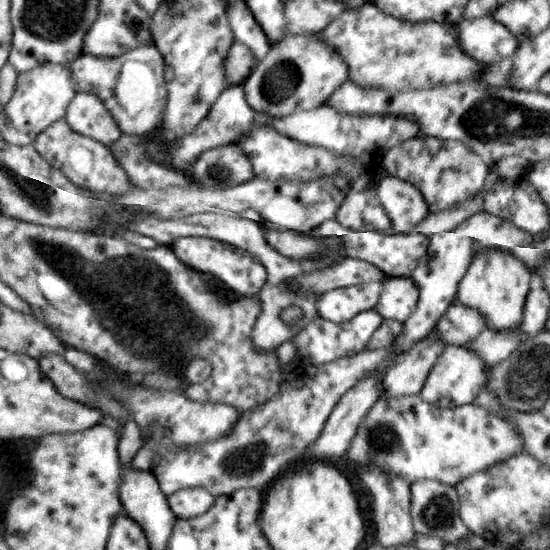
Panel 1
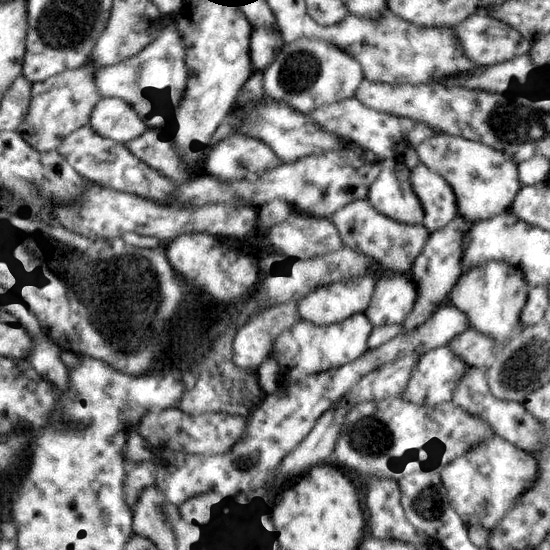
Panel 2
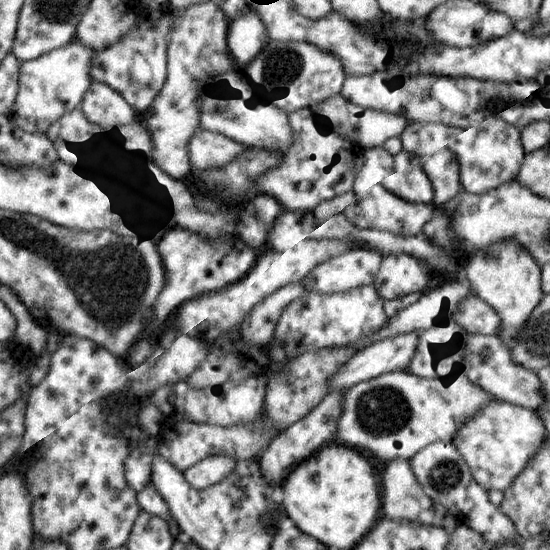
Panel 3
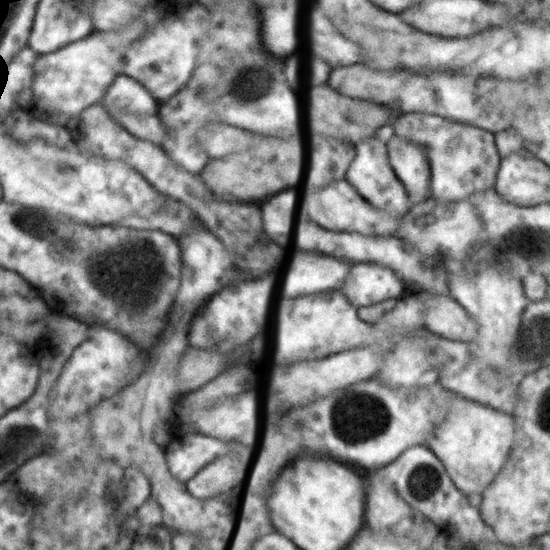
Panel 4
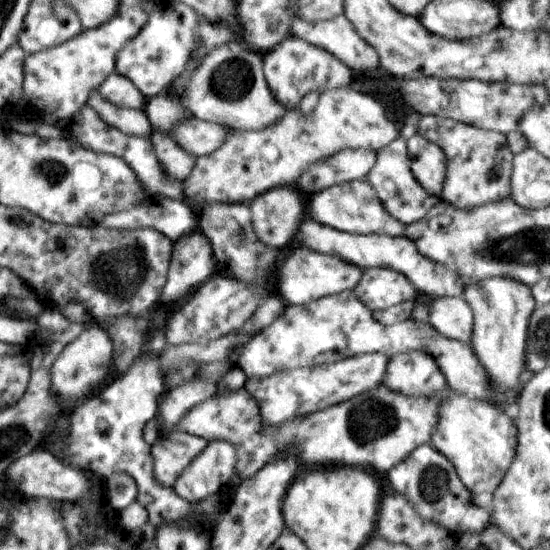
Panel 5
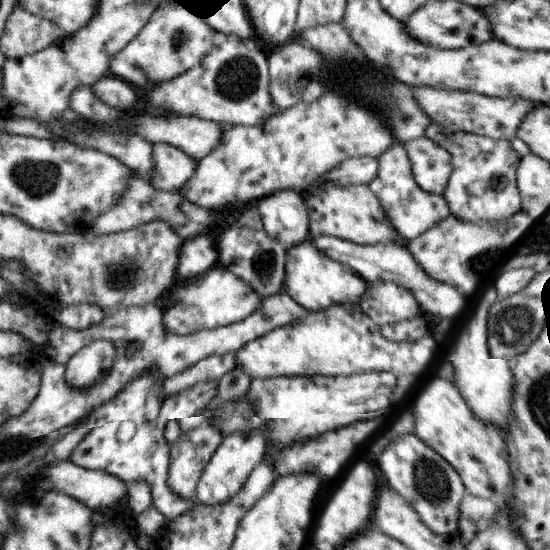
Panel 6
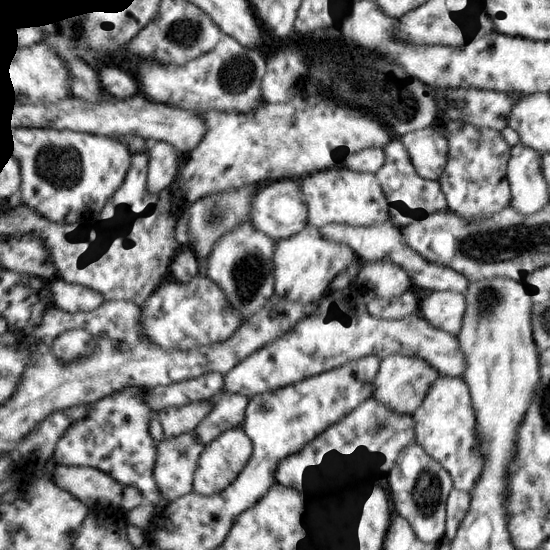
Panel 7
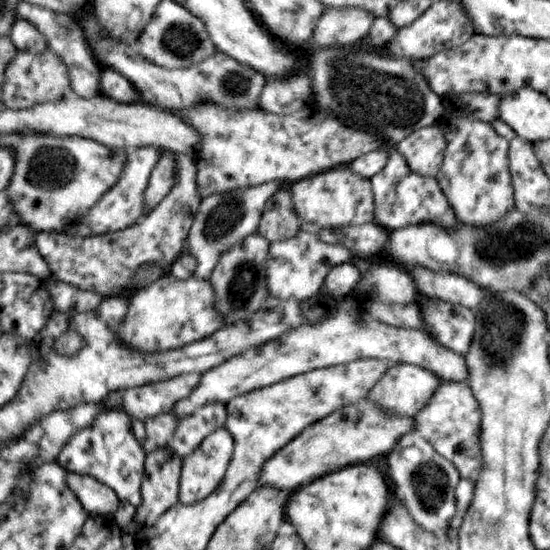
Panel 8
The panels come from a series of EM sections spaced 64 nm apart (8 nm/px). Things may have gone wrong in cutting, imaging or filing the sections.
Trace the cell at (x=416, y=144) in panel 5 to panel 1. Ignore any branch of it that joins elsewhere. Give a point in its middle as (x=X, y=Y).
(x=406, y=208)

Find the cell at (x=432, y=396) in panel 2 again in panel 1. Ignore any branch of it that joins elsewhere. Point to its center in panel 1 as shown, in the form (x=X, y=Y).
(x=460, y=374)

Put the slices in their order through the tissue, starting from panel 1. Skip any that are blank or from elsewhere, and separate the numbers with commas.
1, 2, 3, 4, 5, 6, 7, 8

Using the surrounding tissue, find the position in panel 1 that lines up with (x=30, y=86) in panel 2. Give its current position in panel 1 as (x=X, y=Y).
(x=13, y=73)

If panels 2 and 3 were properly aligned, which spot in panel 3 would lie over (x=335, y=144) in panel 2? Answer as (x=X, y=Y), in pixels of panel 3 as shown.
(x=319, y=141)

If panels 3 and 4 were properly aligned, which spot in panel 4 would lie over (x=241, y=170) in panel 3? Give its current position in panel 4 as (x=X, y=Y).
(x=265, y=164)

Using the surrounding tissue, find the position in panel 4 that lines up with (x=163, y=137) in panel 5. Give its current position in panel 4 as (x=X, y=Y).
(x=172, y=138)

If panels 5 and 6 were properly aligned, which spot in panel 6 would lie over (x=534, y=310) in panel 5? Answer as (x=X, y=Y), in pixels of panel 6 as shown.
(x=494, y=300)

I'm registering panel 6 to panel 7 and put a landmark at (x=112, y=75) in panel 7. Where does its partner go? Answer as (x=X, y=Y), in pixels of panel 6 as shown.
(x=108, y=83)

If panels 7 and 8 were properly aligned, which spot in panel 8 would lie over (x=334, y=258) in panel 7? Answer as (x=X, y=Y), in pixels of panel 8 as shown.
(x=327, y=260)

